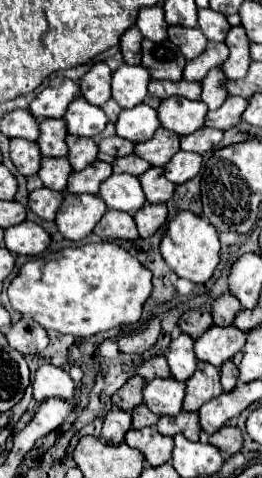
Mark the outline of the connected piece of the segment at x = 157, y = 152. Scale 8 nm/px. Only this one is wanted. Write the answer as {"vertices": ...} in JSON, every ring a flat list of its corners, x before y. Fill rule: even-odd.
{"vertices":[[156,129,156,133,152,135,152,139,142,141,142,143,134,143,134,155,142,157,144,161,148,161,154,167,164,167,174,153,178,153,178,135,174,135,172,131,166,129]]}

